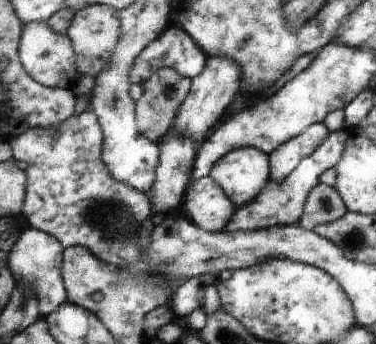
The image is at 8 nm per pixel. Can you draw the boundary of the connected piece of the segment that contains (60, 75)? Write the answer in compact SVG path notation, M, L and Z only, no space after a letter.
M28 22L22 37L22 61L26 70L44 86L72 89L82 76L79 71L78 50L69 34L57 33L49 22Z

